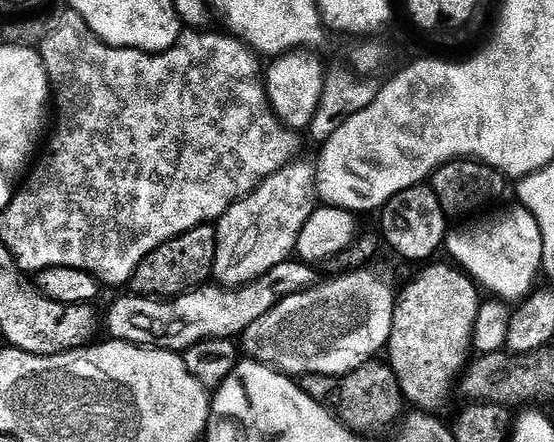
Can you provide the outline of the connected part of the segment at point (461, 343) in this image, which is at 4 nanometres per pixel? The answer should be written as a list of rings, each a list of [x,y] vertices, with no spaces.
[[[448,262],[436,263],[421,269],[426,271],[419,272],[396,296],[387,348],[387,362],[399,381],[402,396],[408,402],[410,399],[414,408],[428,413],[445,405],[443,383],[460,380],[470,362],[473,330],[483,302],[482,296],[477,296],[478,284],[464,271]]]

